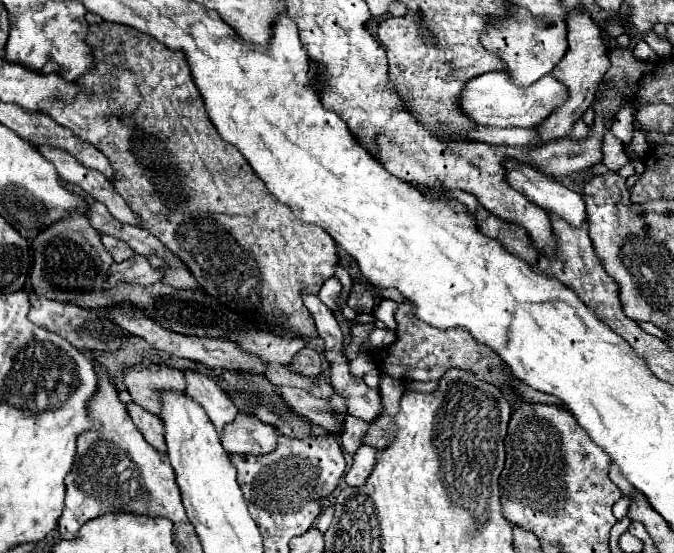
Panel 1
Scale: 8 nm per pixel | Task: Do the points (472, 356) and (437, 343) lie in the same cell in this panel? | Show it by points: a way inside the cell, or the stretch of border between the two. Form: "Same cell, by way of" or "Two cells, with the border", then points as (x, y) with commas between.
Same cell, by way of (455, 345)

